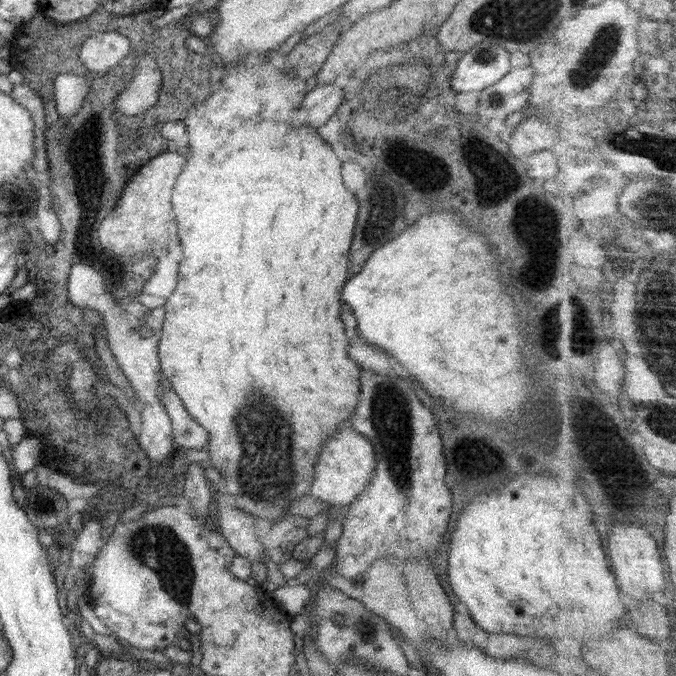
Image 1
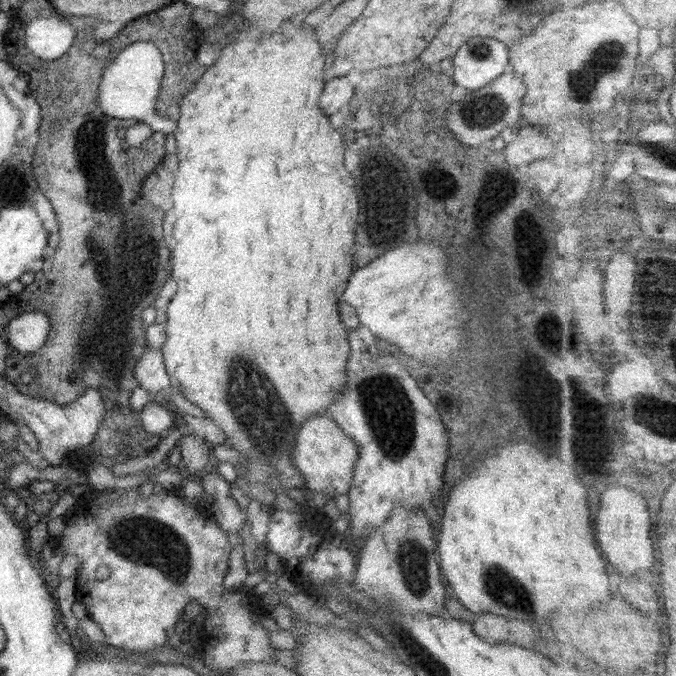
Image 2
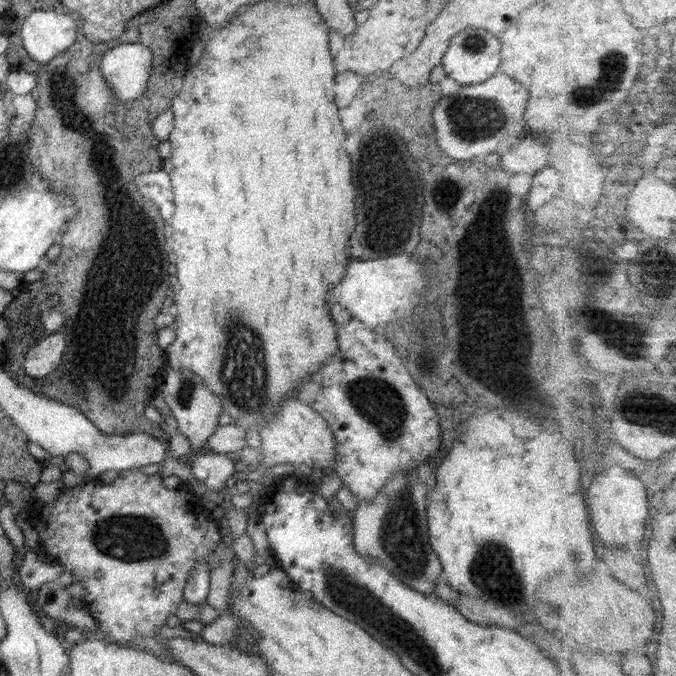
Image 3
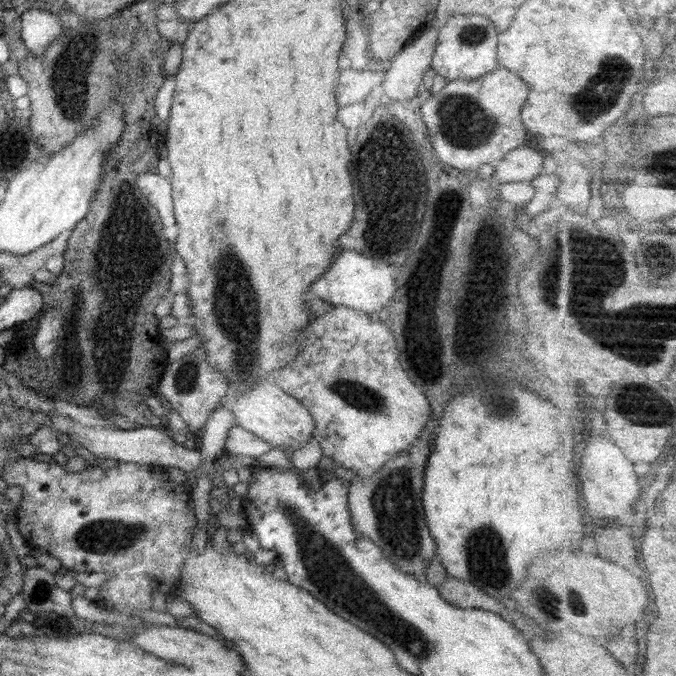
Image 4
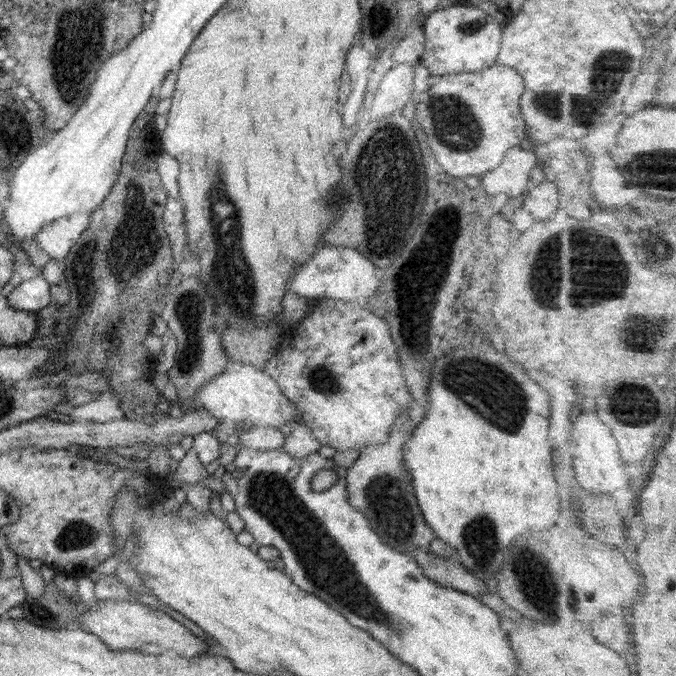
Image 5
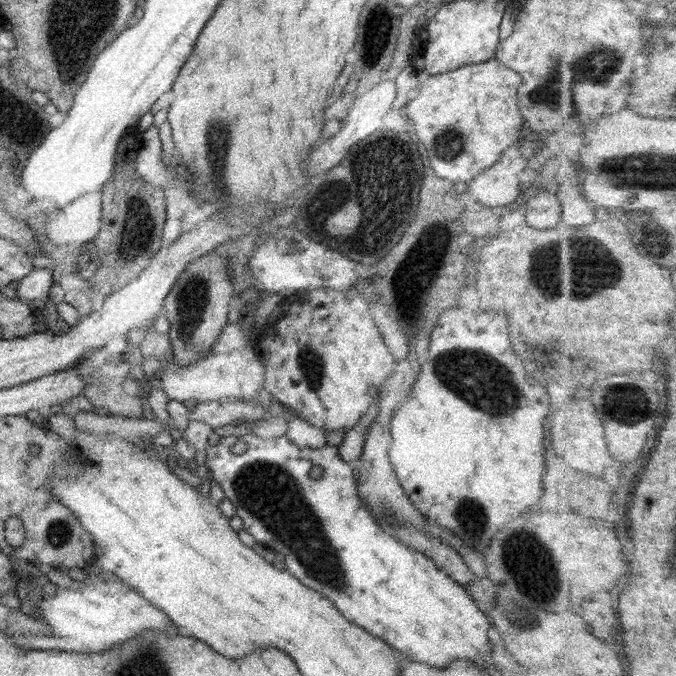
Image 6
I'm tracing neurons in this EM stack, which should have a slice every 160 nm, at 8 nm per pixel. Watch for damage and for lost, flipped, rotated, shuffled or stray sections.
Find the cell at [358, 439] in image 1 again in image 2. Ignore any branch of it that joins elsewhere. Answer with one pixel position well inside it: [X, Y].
[326, 457]

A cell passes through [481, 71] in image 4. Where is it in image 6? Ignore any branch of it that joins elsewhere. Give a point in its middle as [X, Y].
[464, 32]

